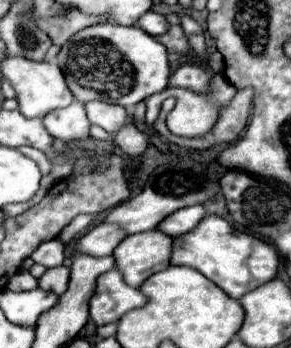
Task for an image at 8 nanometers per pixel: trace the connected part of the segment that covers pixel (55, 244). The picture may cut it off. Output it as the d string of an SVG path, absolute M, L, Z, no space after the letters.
M55 238L55 240L49 240L49 242L43 242L31 256L33 262L37 264L43 264L45 268L55 268L55 266L61 266L63 260L65 260L65 244Z

